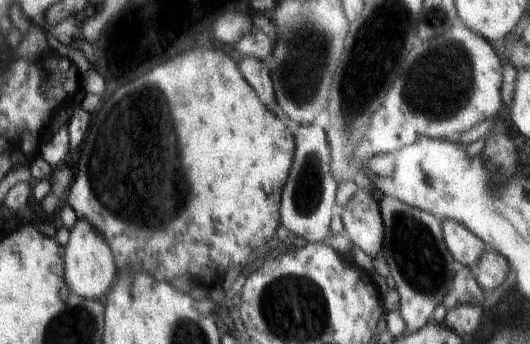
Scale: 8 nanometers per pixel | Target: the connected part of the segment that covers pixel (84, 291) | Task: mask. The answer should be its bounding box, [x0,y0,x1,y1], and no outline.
[64,219,118,300]

